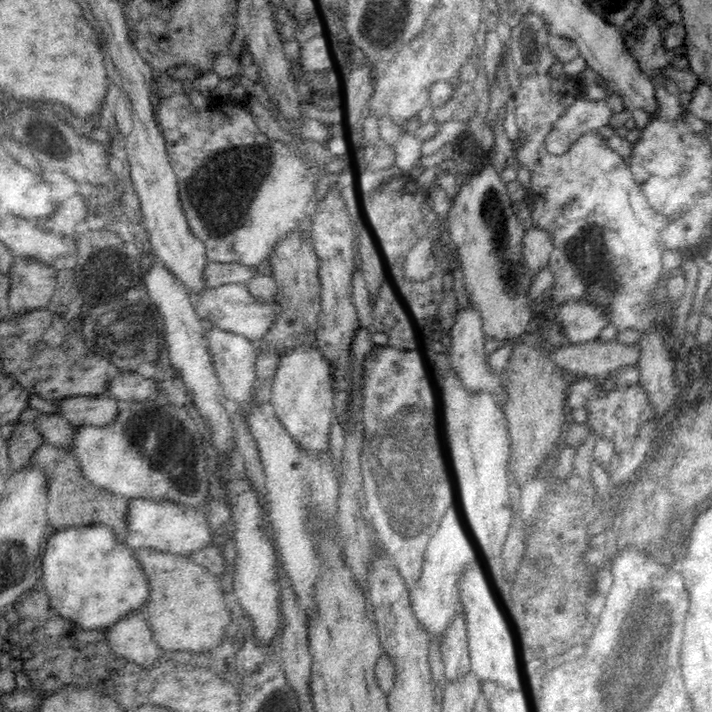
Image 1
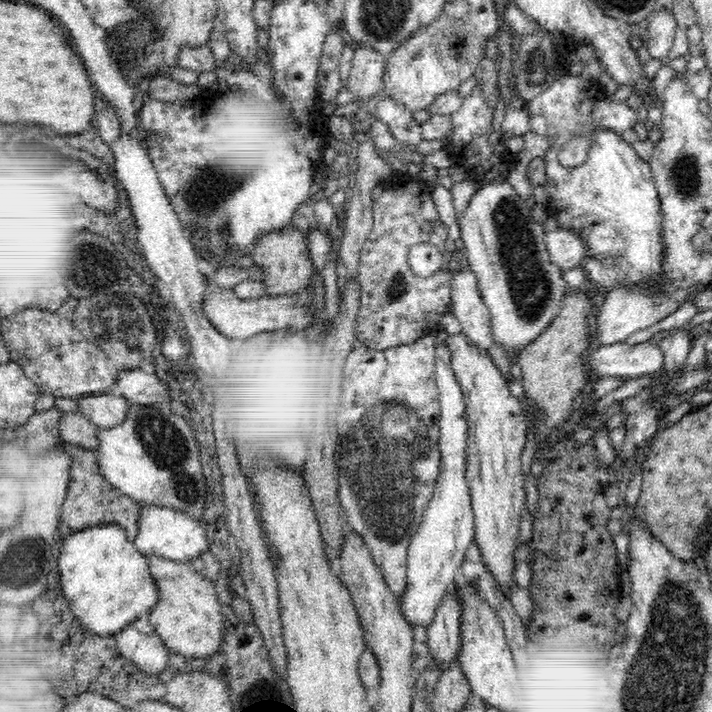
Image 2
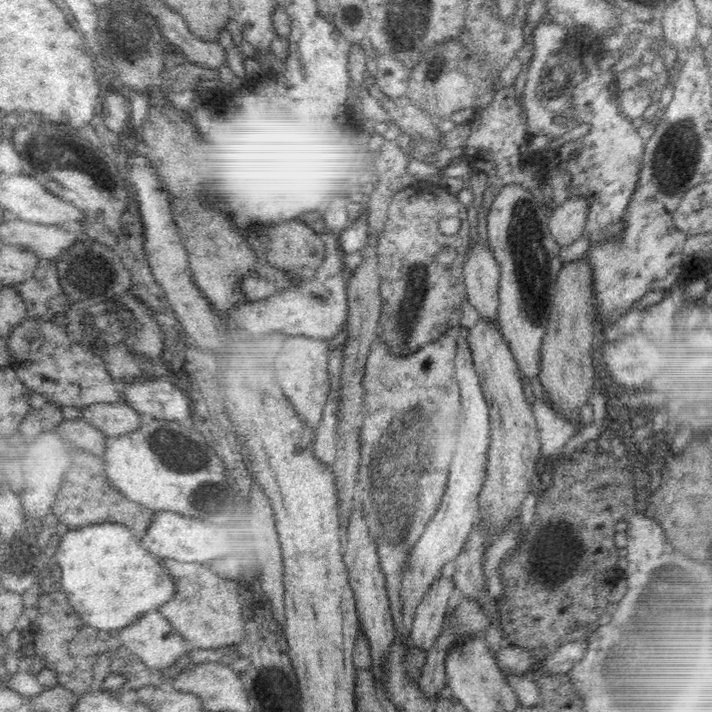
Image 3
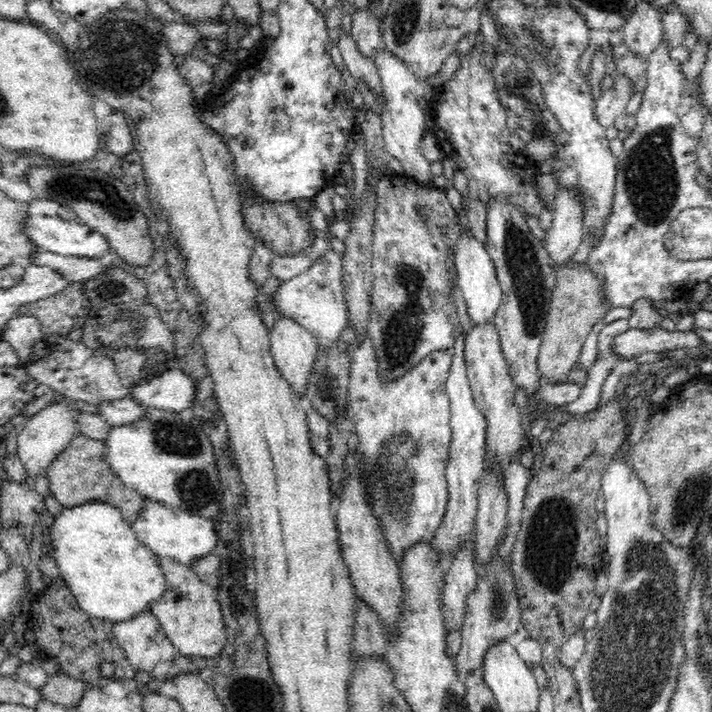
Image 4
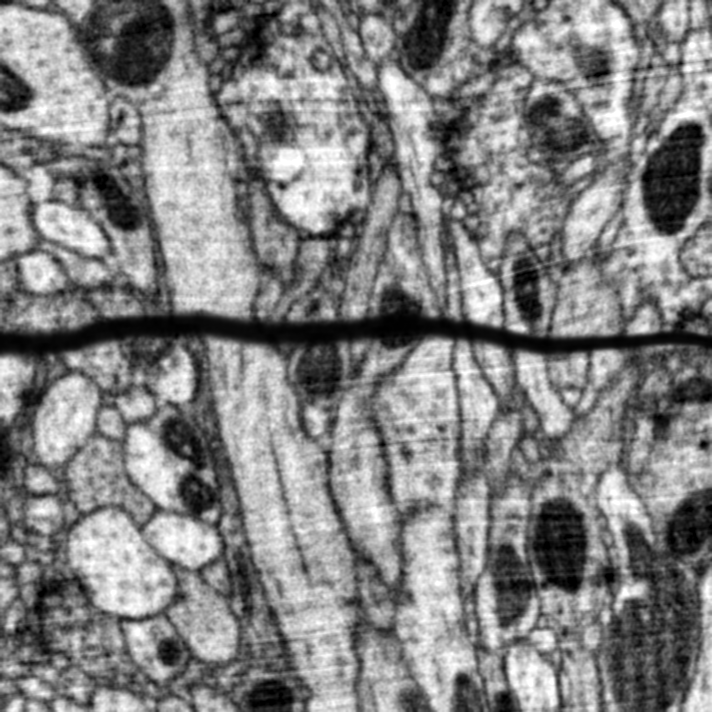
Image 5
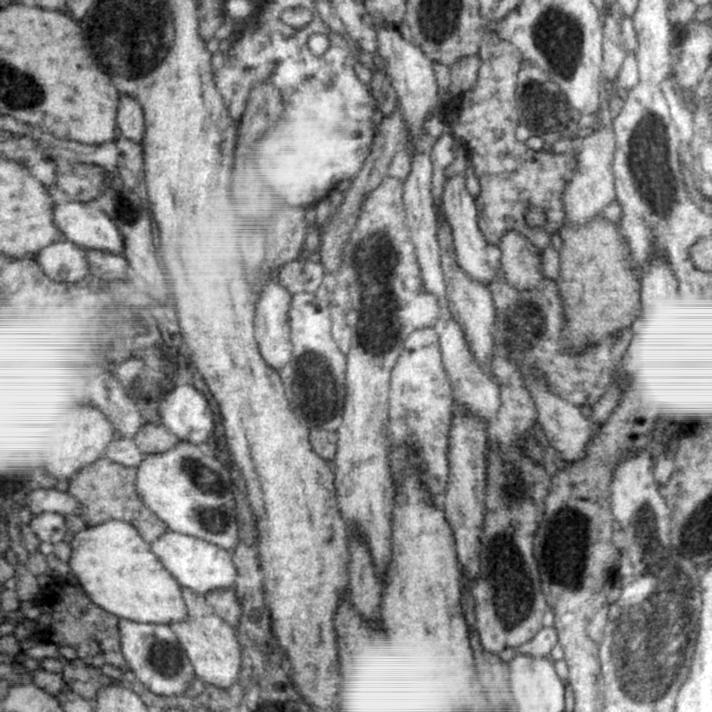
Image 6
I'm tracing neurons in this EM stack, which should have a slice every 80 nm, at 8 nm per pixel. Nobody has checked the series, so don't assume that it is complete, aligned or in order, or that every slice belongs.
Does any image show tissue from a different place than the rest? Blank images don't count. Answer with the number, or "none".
none

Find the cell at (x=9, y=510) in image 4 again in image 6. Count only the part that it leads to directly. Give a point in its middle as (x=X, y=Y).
(x=50, y=527)

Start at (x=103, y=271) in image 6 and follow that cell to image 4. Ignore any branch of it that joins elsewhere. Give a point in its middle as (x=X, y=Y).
(x=78, y=269)

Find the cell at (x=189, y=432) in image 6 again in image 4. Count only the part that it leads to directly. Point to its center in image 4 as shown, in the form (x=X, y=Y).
(x=171, y=391)

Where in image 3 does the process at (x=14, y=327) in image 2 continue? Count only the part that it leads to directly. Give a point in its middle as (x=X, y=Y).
(x=47, y=361)

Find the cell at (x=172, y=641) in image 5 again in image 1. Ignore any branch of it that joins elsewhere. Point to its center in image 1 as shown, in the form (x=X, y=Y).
(x=132, y=638)

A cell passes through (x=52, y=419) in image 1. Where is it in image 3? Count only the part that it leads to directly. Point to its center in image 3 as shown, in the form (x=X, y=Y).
(x=85, y=438)

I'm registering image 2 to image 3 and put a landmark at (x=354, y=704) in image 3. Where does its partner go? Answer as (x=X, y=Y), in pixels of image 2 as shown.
(x=362, y=706)

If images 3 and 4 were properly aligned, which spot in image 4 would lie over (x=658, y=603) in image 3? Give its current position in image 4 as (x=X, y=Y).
(x=637, y=601)

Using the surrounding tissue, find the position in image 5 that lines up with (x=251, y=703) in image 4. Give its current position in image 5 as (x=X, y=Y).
(x=262, y=706)

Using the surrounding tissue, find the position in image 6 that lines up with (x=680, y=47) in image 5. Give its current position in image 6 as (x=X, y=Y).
(x=634, y=27)

